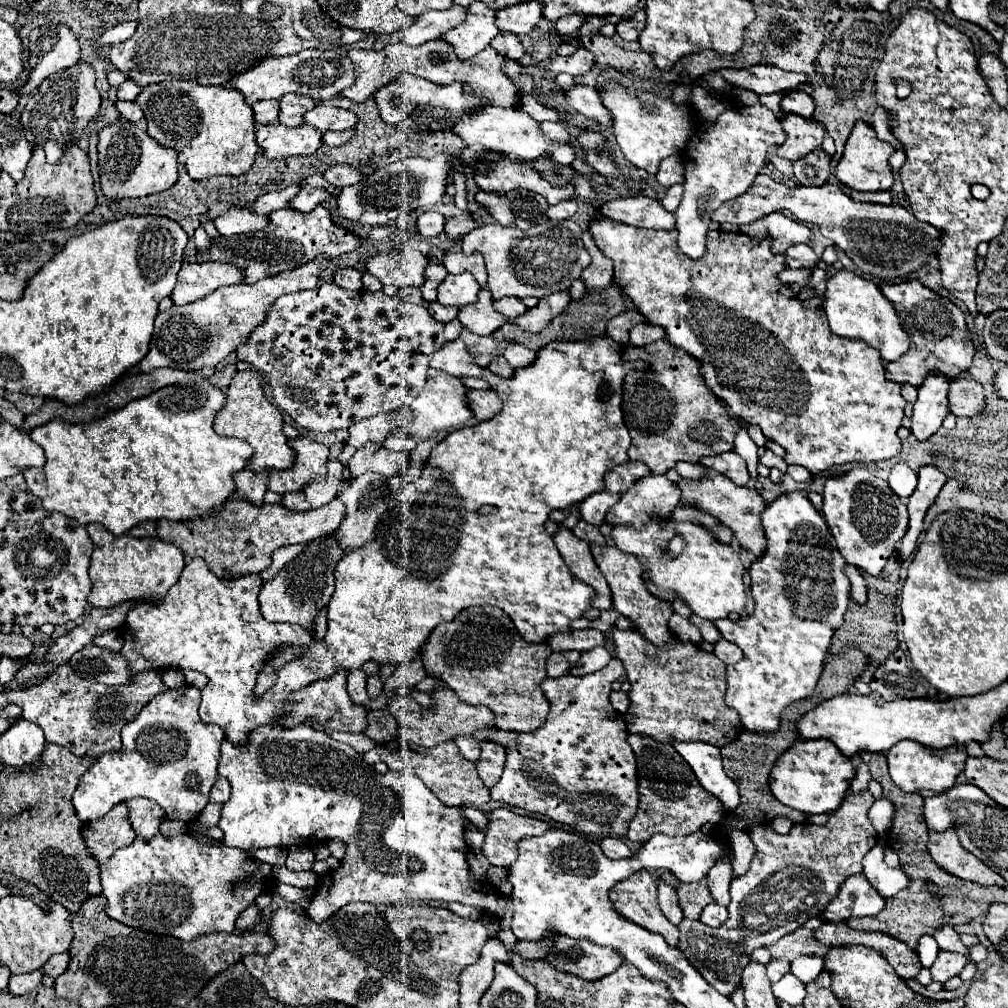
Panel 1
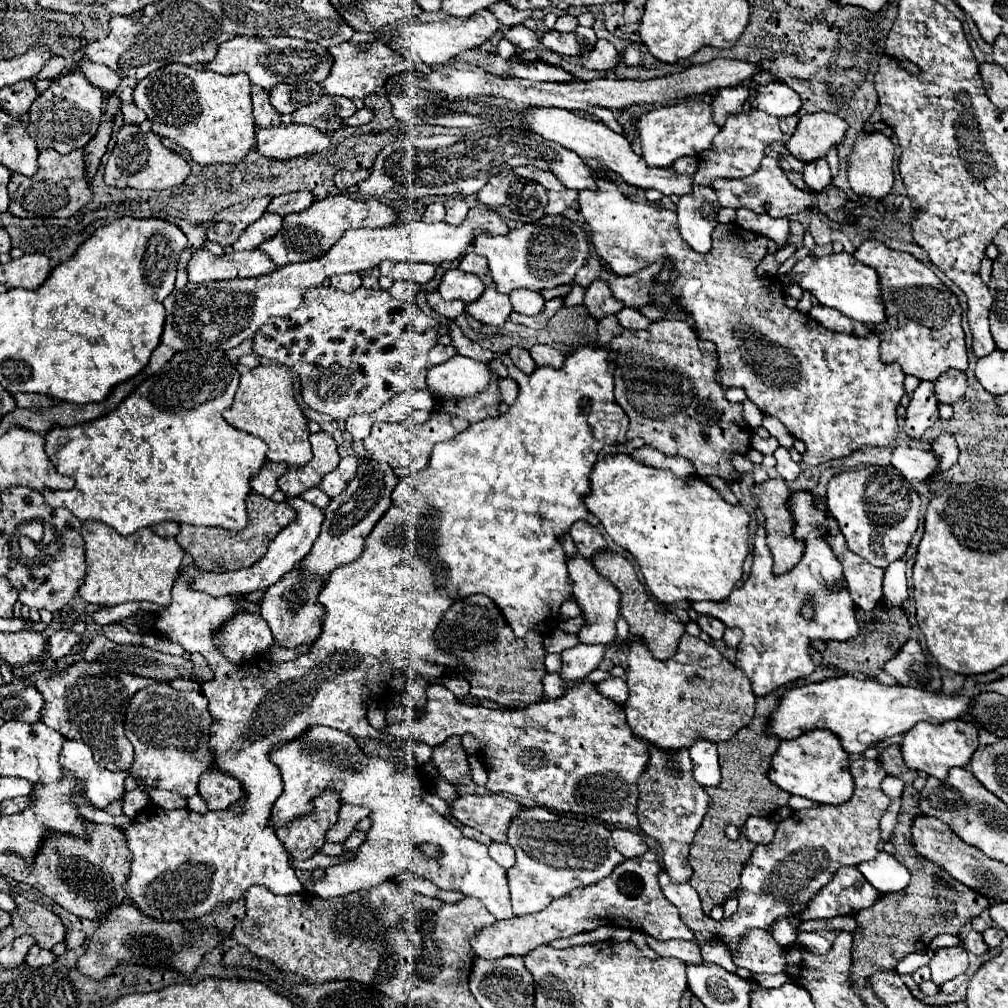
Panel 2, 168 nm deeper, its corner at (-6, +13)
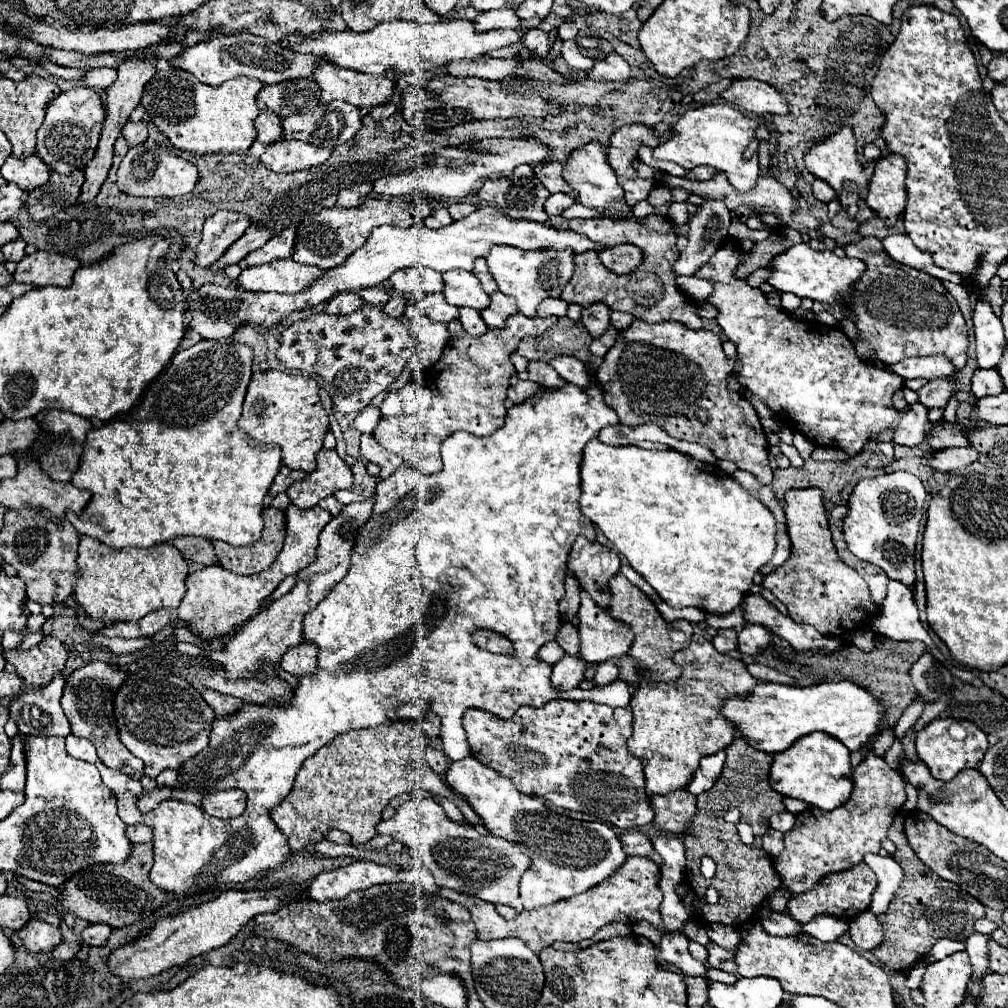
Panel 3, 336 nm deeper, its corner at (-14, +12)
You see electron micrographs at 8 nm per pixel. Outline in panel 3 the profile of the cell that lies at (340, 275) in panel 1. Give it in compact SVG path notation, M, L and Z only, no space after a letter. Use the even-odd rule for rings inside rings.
M336 293L326 305L326 313L352 313L360 305L362 299L358 293Z

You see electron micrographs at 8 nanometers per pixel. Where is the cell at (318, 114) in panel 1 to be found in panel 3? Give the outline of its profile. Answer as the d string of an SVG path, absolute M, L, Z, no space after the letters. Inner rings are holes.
M332 101L314 111L290 115L282 119L282 125L286 139L302 139L320 147L340 146L360 129L360 109L346 101ZM332 135L338 135L335 141Z

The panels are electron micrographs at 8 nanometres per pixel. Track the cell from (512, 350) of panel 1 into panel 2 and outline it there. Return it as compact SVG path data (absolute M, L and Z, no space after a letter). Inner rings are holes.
M536 344L532 350L530 350L530 356L534 358L534 362L538 366L552 366L552 368L562 368L566 356L560 352L560 350L554 350L554 348L548 348L544 344Z

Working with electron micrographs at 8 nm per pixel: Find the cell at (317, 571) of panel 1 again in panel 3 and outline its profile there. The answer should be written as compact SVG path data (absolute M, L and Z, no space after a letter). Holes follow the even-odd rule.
M302 641L294 649L286 651L286 657L282 657L280 665L284 671L292 675L304 675L304 673L314 673L316 669L316 651L318 647L312 645L312 641Z

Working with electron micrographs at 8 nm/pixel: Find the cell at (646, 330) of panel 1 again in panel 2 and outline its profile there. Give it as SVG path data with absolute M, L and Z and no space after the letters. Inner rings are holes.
M622 308L616 314L616 320L626 330L642 330L642 328L650 326L650 320L644 314L640 314L638 310L632 310L632 308Z

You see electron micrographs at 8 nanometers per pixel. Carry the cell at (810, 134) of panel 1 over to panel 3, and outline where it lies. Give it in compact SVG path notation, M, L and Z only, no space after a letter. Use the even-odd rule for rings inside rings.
M842 127L838 133L828 135L826 139L814 143L814 145L804 153L804 161L806 161L806 169L808 169L814 177L830 183L830 185L836 189L836 195L840 197L840 203L848 209L848 215L854 217L854 215L856 215L856 201L858 201L858 197L866 191L868 177L866 177L866 173L864 173L862 163L858 161L856 137L854 137L852 127Z

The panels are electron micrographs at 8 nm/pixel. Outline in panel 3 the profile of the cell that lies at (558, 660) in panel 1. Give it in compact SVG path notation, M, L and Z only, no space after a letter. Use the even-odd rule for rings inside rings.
M550 641L550 643L546 643L546 645L542 645L542 649L540 649L540 657L546 661L546 663L550 663L550 665L554 665L556 661L560 661L562 657L564 657L564 649L556 643L556 641Z

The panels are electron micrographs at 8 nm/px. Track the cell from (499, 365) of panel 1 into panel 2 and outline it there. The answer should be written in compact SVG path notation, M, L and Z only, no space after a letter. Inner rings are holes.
M512 348L510 350L510 356L512 356L512 362L524 372L524 374L532 374L538 366L536 366L536 362L530 358L530 354L526 352L526 350L522 350L522 348Z

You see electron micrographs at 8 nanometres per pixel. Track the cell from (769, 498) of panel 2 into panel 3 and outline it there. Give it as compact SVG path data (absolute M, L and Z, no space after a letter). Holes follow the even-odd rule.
M790 489L784 495L784 513L788 535L792 541L790 559L764 577L764 587L776 595L796 623L808 623L822 635L844 635L862 621L862 611L876 615L878 609L870 601L868 585L838 555L822 501L820 489Z

